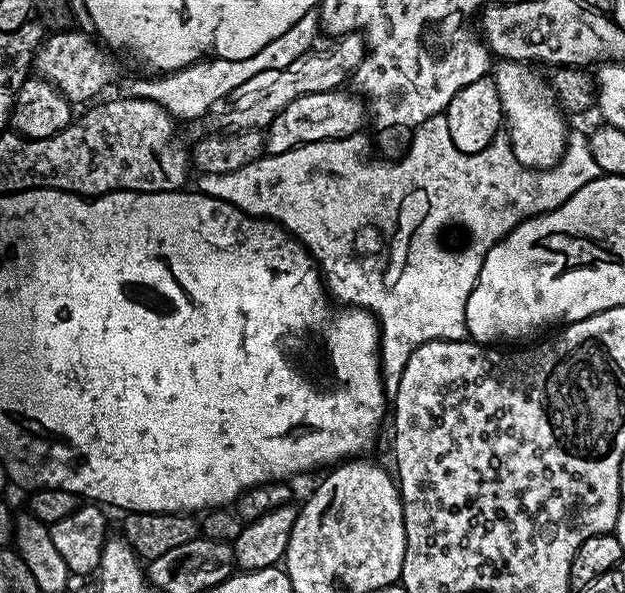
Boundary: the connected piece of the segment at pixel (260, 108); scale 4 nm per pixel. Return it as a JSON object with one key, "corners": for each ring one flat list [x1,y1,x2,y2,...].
{"corners":[[359,33,341,35,331,41,328,47,321,47,305,52,285,69,265,69,265,73,249,77,249,81,242,83,229,96,231,108,223,115,224,121,228,123,226,126,233,131,266,129,283,112,285,105,289,105,289,101,297,101,297,97,305,97,305,93,325,93,342,88,346,84,343,82,346,79,348,82,354,76,364,59,364,36]]}

